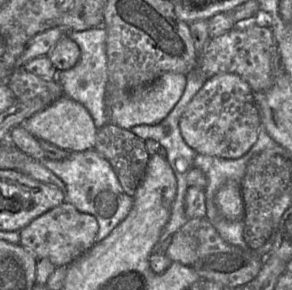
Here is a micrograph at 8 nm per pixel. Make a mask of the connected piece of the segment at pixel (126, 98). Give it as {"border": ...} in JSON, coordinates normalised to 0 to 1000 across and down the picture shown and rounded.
{"border":[[[575,248],[510,297],[462,317],[428,317],[366,290],[363,369],[373,417],[404,438],[452,445],[469,431],[538,431],[558,417],[599,369],[627,328],[640,290],[640,262]]]}

